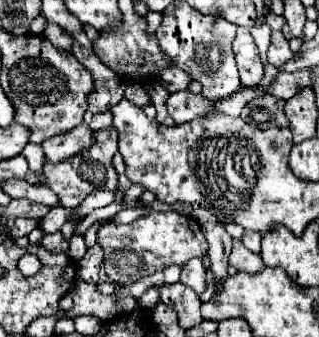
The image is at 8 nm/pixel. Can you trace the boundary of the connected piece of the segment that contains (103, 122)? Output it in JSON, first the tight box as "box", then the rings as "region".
{"box":[90,111,112,131],"region":[[[104,111],[104,113],[96,113],[92,123],[90,123],[90,129],[92,131],[98,131],[98,129],[106,129],[112,125],[112,113],[110,111]]]}

